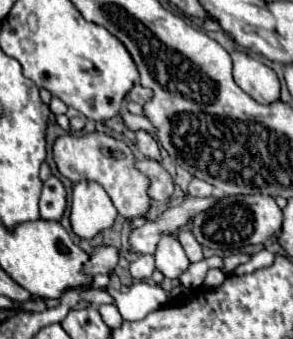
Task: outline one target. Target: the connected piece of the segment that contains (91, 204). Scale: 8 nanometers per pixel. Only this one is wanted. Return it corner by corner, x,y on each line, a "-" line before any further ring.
77,182
73,188
71,226
81,238
95,238
113,226
117,210
109,194
97,182

